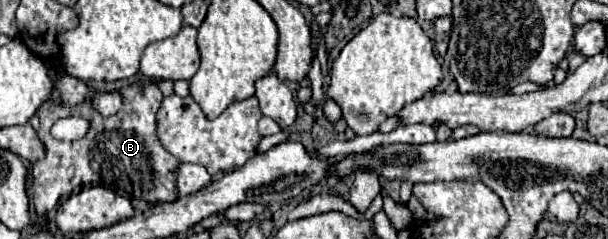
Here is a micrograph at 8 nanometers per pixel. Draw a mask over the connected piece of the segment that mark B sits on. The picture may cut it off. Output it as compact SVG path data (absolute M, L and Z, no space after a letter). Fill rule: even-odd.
M128 84L120 90L116 90L124 104L116 116L102 118L94 102L86 98L84 102L76 106L66 106L56 100L46 100L40 110L38 118L42 122L42 128L38 132L42 144L46 146L46 156L38 162L32 162L32 200L34 210L38 216L48 214L56 208L58 200L64 194L70 194L72 180L78 180L78 184L84 184L82 172L88 170L86 162L106 162L106 180L88 180L88 184L100 184L104 188L132 188L132 196L138 198L138 184L140 184L140 196L142 200L150 204L158 202L174 202L176 200L176 168L182 164L172 156L158 140L156 136L156 112L162 104L162 92L158 84ZM66 116L84 116L90 120L90 130L82 140L76 142L62 142L54 140L50 134L50 126Z

